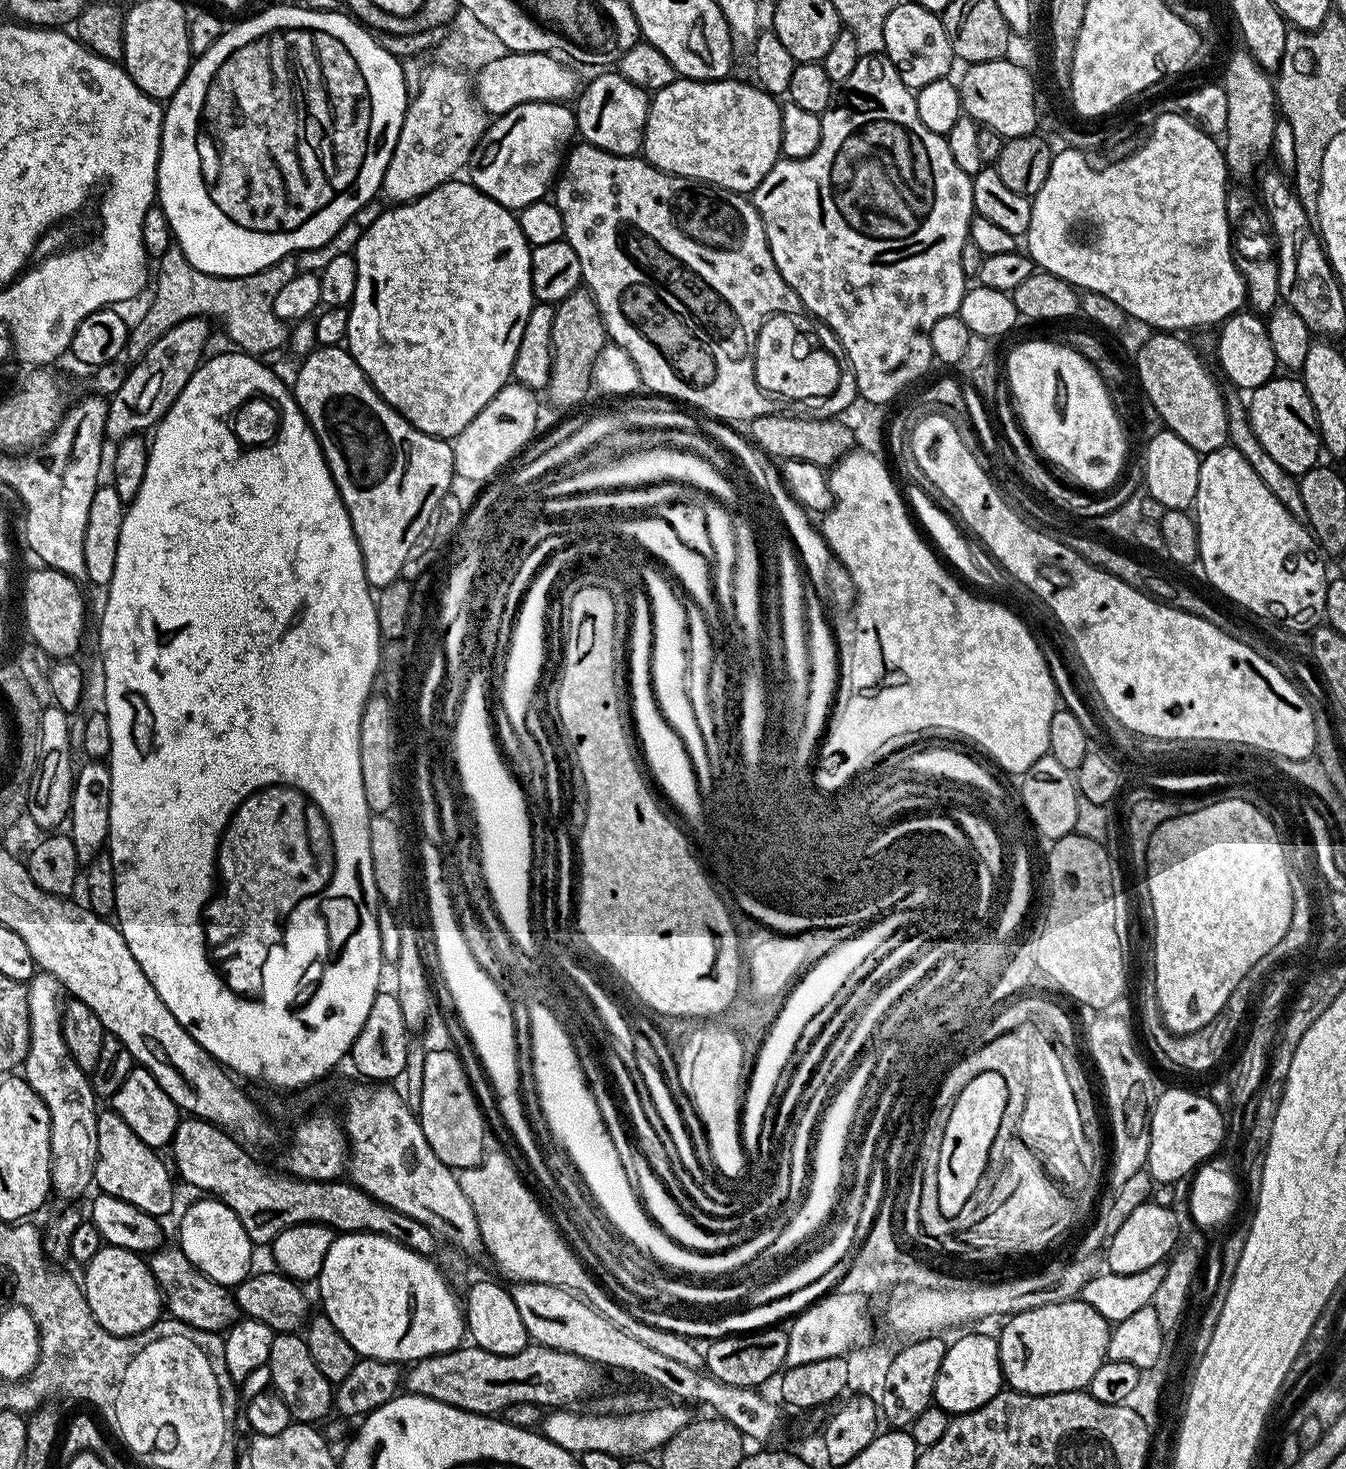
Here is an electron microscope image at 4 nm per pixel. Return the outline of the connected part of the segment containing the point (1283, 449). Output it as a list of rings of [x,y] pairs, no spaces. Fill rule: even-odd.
[[[1277,375],[1262,386],[1251,389],[1252,401],[1249,399],[1246,407],[1254,434],[1258,442],[1262,442],[1266,454],[1271,454],[1282,470],[1299,478],[1306,470],[1317,467],[1319,460],[1316,459],[1322,456],[1322,445],[1316,411],[1310,402],[1310,394],[1306,394],[1304,381],[1300,378],[1291,380],[1288,376],[1291,375]]]

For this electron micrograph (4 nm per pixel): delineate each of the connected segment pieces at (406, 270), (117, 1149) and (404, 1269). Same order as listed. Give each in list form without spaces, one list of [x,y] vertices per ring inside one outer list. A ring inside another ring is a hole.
[[[453,178],[449,180],[447,184],[440,184],[433,192],[427,192],[427,194],[419,196],[416,200],[409,200],[406,204],[397,204],[389,207],[389,212],[382,213],[381,216],[361,234],[360,241],[356,244],[356,252],[354,251],[356,269],[358,270],[358,282],[354,290],[354,298],[348,308],[348,338],[346,341],[348,353],[358,362],[358,366],[364,371],[368,381],[376,387],[381,398],[384,399],[397,414],[409,420],[418,430],[422,430],[431,436],[437,436],[440,440],[447,441],[451,441],[458,434],[462,434],[462,430],[466,430],[466,426],[470,426],[470,422],[474,422],[474,418],[478,418],[482,406],[486,406],[486,402],[490,402],[490,398],[494,398],[494,394],[498,394],[498,390],[502,390],[505,384],[513,379],[512,367],[514,366],[514,358],[518,354],[518,342],[522,342],[522,330],[526,330],[526,318],[530,318],[530,310],[534,303],[534,297],[532,295],[532,248],[528,243],[528,239],[522,234],[519,219],[517,219],[511,209],[503,208],[498,202],[480,192],[475,185],[469,182],[459,184],[458,181],[459,179]]]
[[[111,1110],[101,1111],[96,1117],[96,1178],[95,1187],[103,1195],[113,1196],[130,1206],[138,1206],[146,1214],[157,1218],[164,1215],[172,1208],[172,1180],[173,1173],[169,1165],[159,1160],[157,1149],[146,1146],[126,1122],[116,1112]]]
[[[345,1232],[337,1235],[333,1239],[330,1250],[326,1254],[326,1262],[322,1266],[318,1277],[318,1285],[320,1284],[320,1300],[324,1303],[322,1312],[328,1316],[330,1322],[334,1324],[341,1332],[342,1337],[354,1348],[357,1354],[369,1360],[390,1360],[393,1362],[411,1362],[413,1360],[421,1360],[427,1356],[434,1354],[442,1354],[449,1352],[455,1348],[461,1347],[462,1341],[466,1336],[466,1321],[462,1311],[461,1301],[456,1301],[457,1293],[442,1278],[439,1267],[429,1257],[420,1256],[414,1250],[410,1250],[406,1246],[402,1246],[398,1242],[394,1242],[385,1236],[379,1236],[373,1232]]]

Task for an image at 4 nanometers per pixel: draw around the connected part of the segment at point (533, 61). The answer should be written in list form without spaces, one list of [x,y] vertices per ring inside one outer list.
[[[506,52],[502,58],[488,62],[477,71],[474,94],[484,111],[492,116],[504,114],[522,103],[569,101],[579,91],[578,78],[574,71],[557,60],[544,52]]]

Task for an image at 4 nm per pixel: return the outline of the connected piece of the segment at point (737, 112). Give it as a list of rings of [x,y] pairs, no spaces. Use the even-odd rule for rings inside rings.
[[[677,78],[651,97],[648,117],[644,127],[643,159],[655,166],[659,172],[673,176],[684,176],[687,180],[698,180],[713,188],[724,188],[727,192],[751,194],[770,174],[776,161],[781,159],[782,142],[781,105],[777,97],[755,83],[743,84],[740,80],[685,80]]]

